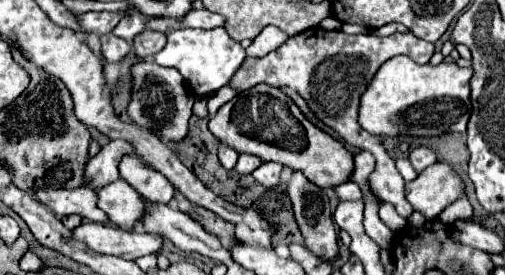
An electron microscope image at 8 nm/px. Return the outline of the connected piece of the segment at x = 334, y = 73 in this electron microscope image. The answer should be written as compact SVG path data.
M309 28L307 32L289 36L277 50L269 52L263 58L245 58L241 68L231 78L229 86L235 88L235 92L249 90L257 84L269 84L273 88L293 88L305 98L307 106L315 112L315 116L333 128L349 146L359 150L369 150L377 158L377 168L373 174L371 188L375 188L377 196L381 196L385 202L393 204L399 216L409 218L413 212L411 206L407 206L403 196L405 180L395 168L393 158L383 146L383 136L375 136L365 132L359 122L359 100L369 82L373 80L375 72L383 62L389 58L405 54L417 64L427 64L433 56L433 44L427 40L421 40L413 34L391 34L387 38L379 38L373 34L359 34L359 36L347 36L341 30L339 32L327 32L321 28Z

